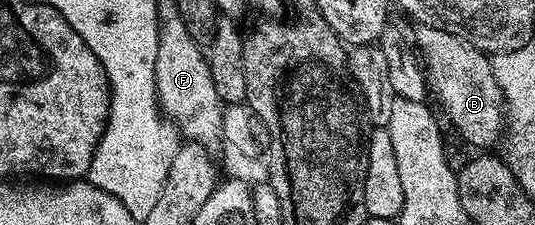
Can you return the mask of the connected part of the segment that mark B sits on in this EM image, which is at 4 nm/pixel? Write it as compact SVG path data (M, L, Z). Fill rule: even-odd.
M427 26L417 27L416 44L426 69L427 87L440 99L448 120L476 150L492 150L501 143L506 128L504 95L494 78L489 53L482 52L460 36Z

